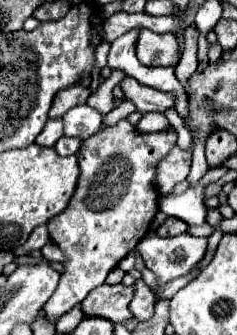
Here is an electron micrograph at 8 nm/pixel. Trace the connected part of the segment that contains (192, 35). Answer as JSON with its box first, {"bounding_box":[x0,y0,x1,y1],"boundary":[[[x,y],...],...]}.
{"bounding_box":[174,27,198,97],"boundary":[[[188,27],[184,33],[184,53],[174,69],[180,85],[184,87],[186,95],[190,97],[190,89],[188,89],[188,81],[192,77],[192,73],[198,67],[198,59],[196,59],[196,41],[198,41],[198,29],[196,27]]]}

